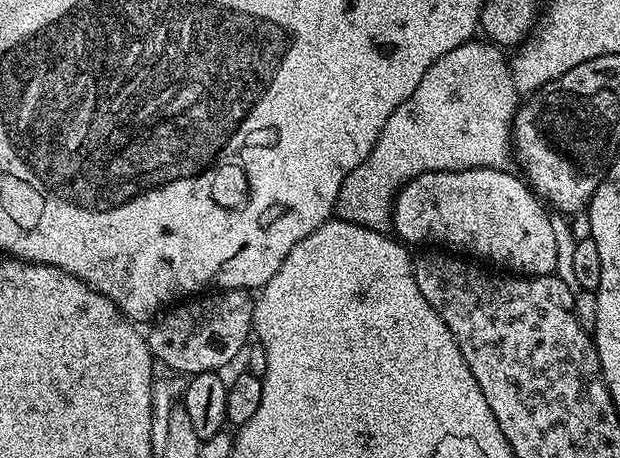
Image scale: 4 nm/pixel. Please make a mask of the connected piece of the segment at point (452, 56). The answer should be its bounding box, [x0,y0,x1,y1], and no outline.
[335,40,518,231]

